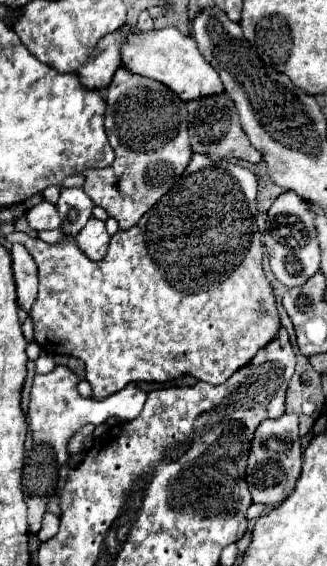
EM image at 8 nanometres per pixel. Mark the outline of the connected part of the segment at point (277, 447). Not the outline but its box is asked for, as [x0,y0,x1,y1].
[246,414,302,506]

